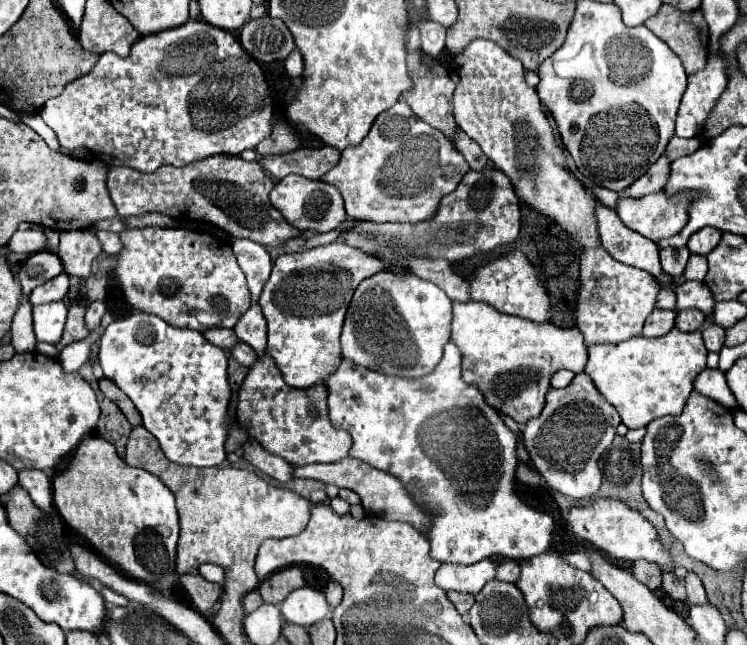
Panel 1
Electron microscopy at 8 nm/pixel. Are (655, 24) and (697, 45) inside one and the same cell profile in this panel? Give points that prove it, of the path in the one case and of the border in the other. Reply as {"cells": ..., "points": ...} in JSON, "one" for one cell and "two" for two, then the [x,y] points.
{"cells":"one","points":[[675,34]]}

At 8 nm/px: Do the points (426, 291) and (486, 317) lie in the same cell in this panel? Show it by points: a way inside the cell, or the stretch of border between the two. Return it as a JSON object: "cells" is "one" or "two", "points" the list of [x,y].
{"cells":"two","points":[[450,340],[450,328],[451,321],[453,318],[452,301]]}

